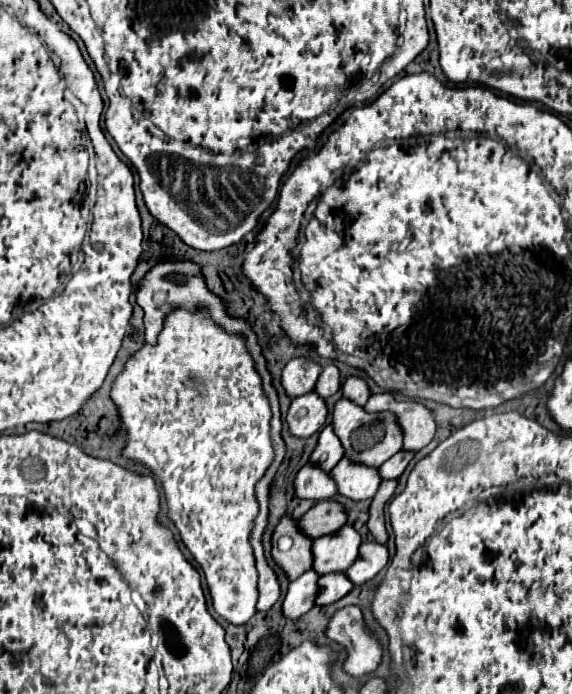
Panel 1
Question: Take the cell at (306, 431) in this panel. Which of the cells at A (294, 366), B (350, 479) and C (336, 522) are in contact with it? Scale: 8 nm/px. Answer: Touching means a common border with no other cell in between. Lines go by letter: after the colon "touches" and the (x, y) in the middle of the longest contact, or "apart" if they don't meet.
A: touches (303, 394)
B: apart
C: apart

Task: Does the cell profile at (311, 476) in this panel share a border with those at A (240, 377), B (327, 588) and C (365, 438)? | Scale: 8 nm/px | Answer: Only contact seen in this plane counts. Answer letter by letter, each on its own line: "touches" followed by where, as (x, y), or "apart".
A: apart
B: apart
C: apart

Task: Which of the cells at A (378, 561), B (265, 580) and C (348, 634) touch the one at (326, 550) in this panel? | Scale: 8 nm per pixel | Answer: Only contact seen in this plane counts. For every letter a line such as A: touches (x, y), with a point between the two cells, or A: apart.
A: touches (355, 558)
B: apart
C: apart

